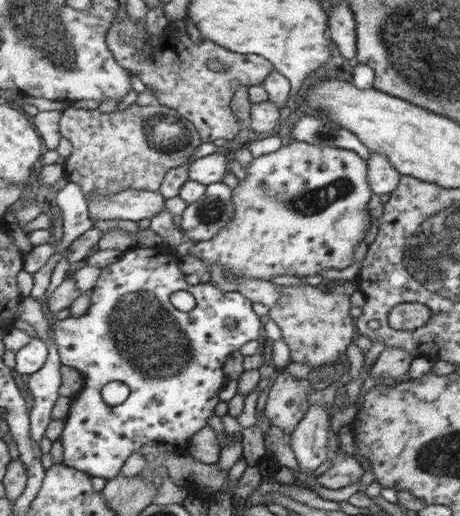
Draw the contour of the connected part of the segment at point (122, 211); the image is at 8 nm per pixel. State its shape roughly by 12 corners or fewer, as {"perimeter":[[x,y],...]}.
{"perimeter":[[157,191],[87,195],[94,221],[153,219],[165,210]]}

